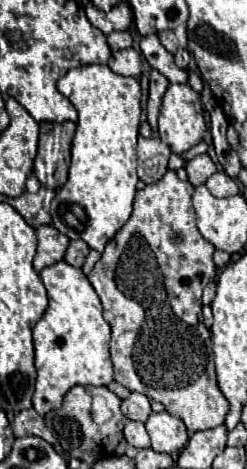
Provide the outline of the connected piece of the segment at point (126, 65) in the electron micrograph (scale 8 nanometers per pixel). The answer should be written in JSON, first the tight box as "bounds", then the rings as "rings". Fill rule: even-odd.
{"bounds":[108,48,142,76],"rings":[[[134,48],[118,50],[110,56],[108,66],[122,76],[140,76],[142,74],[142,56]]]}

